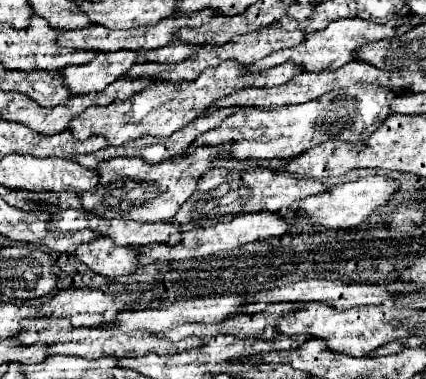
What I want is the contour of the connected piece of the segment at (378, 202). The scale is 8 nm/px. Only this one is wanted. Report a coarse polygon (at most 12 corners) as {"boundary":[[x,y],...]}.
{"boundary":[[383,175],[301,201],[311,223],[357,227],[397,193]]}

